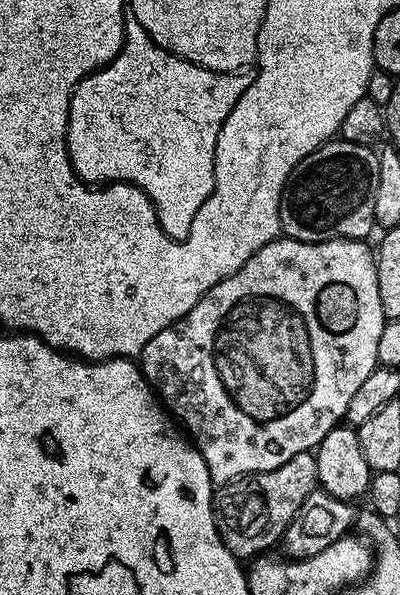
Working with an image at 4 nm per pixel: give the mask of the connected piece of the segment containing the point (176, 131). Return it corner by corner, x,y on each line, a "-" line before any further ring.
130,19
126,23
126,37
122,42
122,50
114,56
114,60
108,65
97,69
95,73
89,73
82,78
74,88
74,94
70,96
70,118
66,128
66,150
70,153
70,162
74,168
74,173
81,181
89,183
94,187
102,187
107,183
121,183
126,187
133,187
144,191
148,199
154,204
154,209
158,212
158,222
162,230
174,241
185,241
190,235
190,228
200,211
200,207
209,199
214,190
214,160
216,159
216,143
222,130
222,125
228,119
228,115
236,107
240,95
248,91
248,87
254,82
255,70
247,67
237,73
221,73
212,71
208,67
200,67
191,61
185,61
183,57
177,57
168,49
162,49
140,27
140,23

